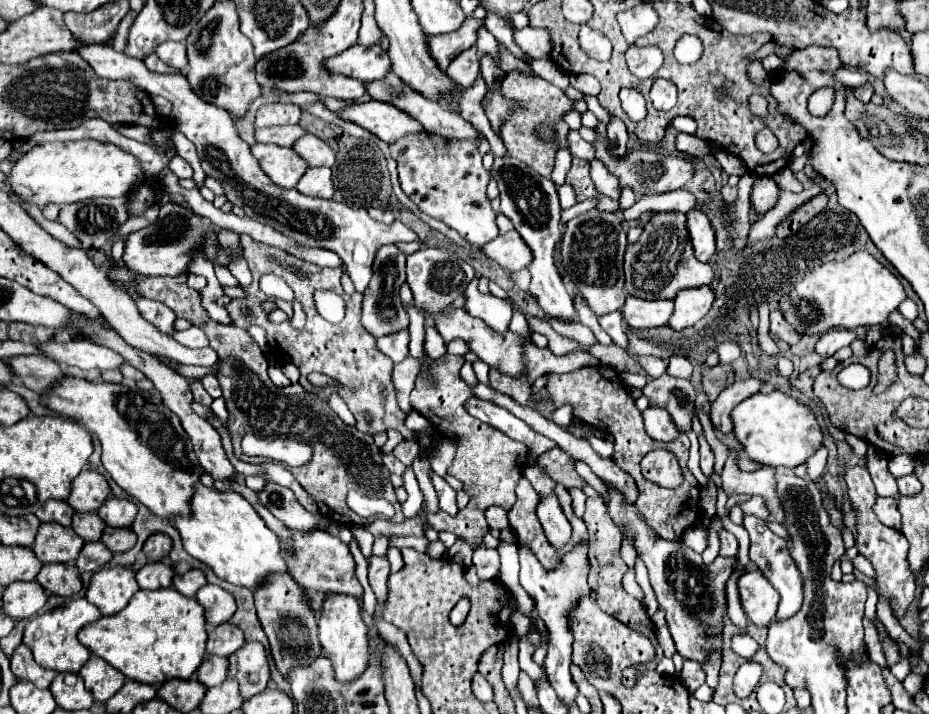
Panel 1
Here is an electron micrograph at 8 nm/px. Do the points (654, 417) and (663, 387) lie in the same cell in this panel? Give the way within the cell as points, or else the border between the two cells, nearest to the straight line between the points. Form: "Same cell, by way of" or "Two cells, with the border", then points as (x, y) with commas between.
Two cells, with the border (650, 405), (656, 406), (656, 408), (664, 409), (670, 415), (670, 418), (672, 419), (674, 426), (676, 427), (677, 433), (679, 433)

